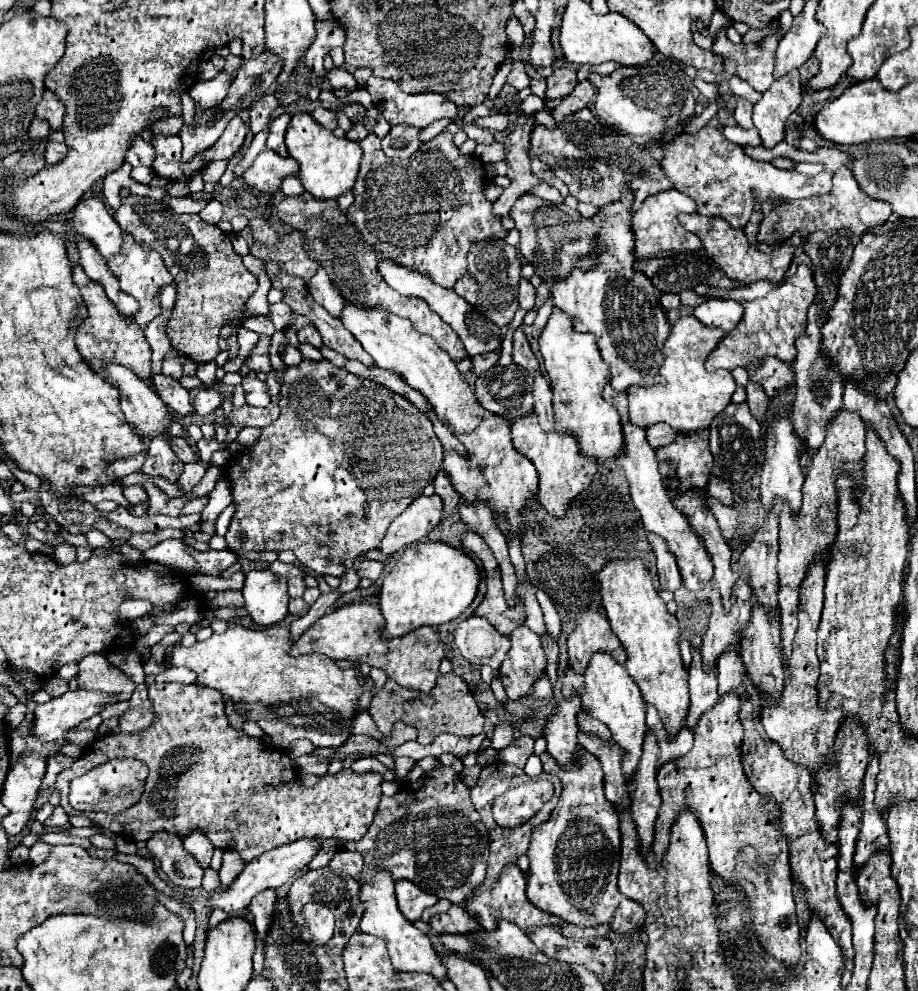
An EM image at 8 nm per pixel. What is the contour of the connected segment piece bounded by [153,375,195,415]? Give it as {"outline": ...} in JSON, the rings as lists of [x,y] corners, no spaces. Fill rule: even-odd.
{"outline":[[[155,375],[153,385],[155,385],[155,391],[159,391],[159,397],[163,399],[163,403],[171,411],[175,411],[179,415],[195,413],[195,409],[191,405],[189,391],[185,387],[181,387],[181,383],[177,379],[171,379],[171,377],[165,377],[165,375]]]}

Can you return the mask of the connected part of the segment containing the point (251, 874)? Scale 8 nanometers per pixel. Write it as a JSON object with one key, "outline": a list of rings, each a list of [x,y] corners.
{"outline":[[[301,839],[301,841],[295,841],[295,843],[289,843],[289,845],[281,845],[281,847],[275,847],[273,851],[267,851],[263,853],[261,857],[253,859],[249,865],[245,865],[243,873],[225,889],[225,891],[217,891],[209,897],[207,905],[211,909],[223,909],[227,911],[229,915],[237,915],[241,913],[243,909],[247,909],[249,901],[259,893],[259,891],[265,891],[265,889],[277,889],[281,887],[283,883],[287,883],[295,873],[299,873],[301,869],[305,869],[311,859],[315,857],[315,853],[319,851],[319,841],[315,839]]]}

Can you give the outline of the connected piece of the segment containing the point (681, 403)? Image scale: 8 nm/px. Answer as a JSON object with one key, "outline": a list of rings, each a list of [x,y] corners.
{"outline":[[[681,317],[663,347],[663,367],[659,375],[667,379],[665,385],[655,387],[629,387],[629,419],[637,427],[651,427],[655,423],[667,423],[677,431],[693,431],[709,427],[711,419],[719,415],[727,403],[731,403],[731,395],[735,393],[735,379],[729,371],[709,373],[705,369],[707,355],[719,345],[725,337],[725,331],[703,327],[695,317]]]}

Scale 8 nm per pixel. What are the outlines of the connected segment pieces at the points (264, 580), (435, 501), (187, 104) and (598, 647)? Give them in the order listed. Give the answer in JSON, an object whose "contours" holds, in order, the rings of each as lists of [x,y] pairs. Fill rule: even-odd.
{"contours":[[[[253,569],[245,575],[243,599],[251,619],[261,627],[281,623],[287,617],[287,581],[269,569]]],[[[439,495],[417,497],[389,527],[379,551],[395,555],[411,543],[421,541],[443,519],[443,501]]],[[[188,91],[182,94],[181,103],[183,121],[185,124],[191,125],[191,123],[193,123],[193,119],[195,116],[195,103],[188,94]]],[[[587,609],[579,615],[577,627],[569,635],[567,651],[569,665],[577,673],[583,673],[587,669],[587,663],[591,661],[591,655],[599,651],[611,655],[621,665],[625,665],[627,661],[627,653],[623,651],[623,645],[619,643],[617,635],[611,631],[609,621],[603,617],[601,611],[593,609]]]]}

